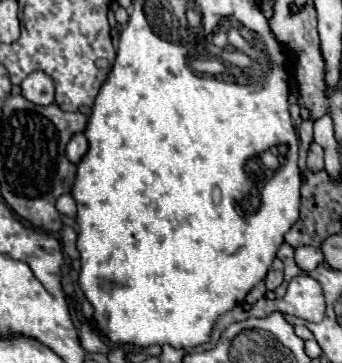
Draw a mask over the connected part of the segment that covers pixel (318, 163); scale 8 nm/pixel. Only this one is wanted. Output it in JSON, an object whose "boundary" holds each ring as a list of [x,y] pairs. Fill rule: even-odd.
{"boundary":[[[312,142],[308,148],[308,168],[310,170],[322,170],[324,168],[324,150]]]}

